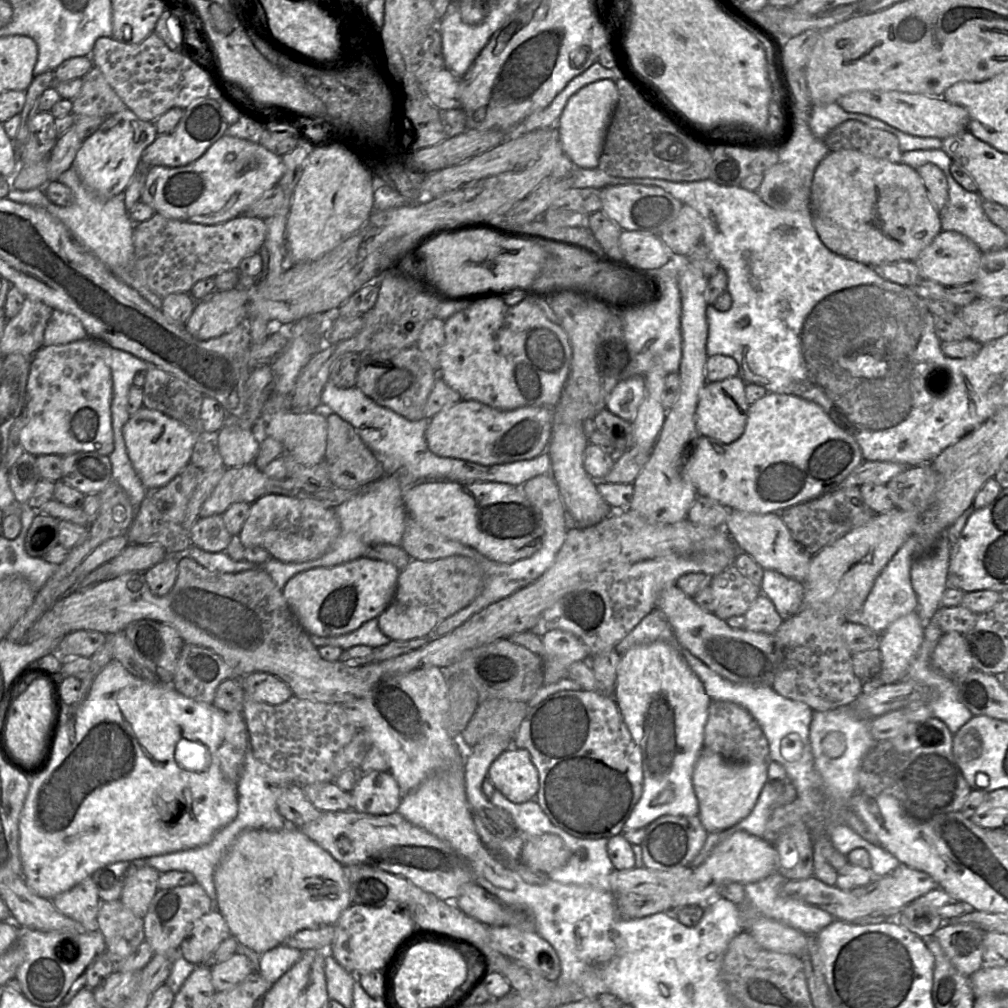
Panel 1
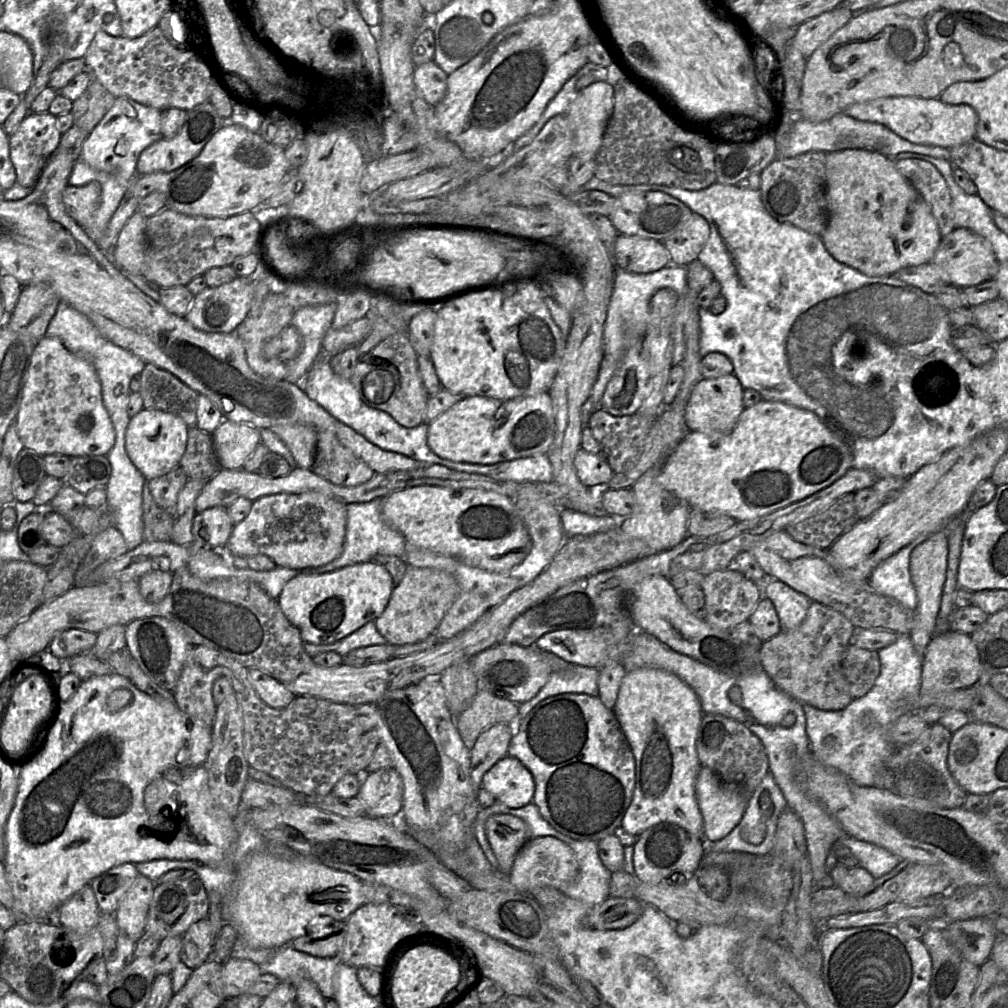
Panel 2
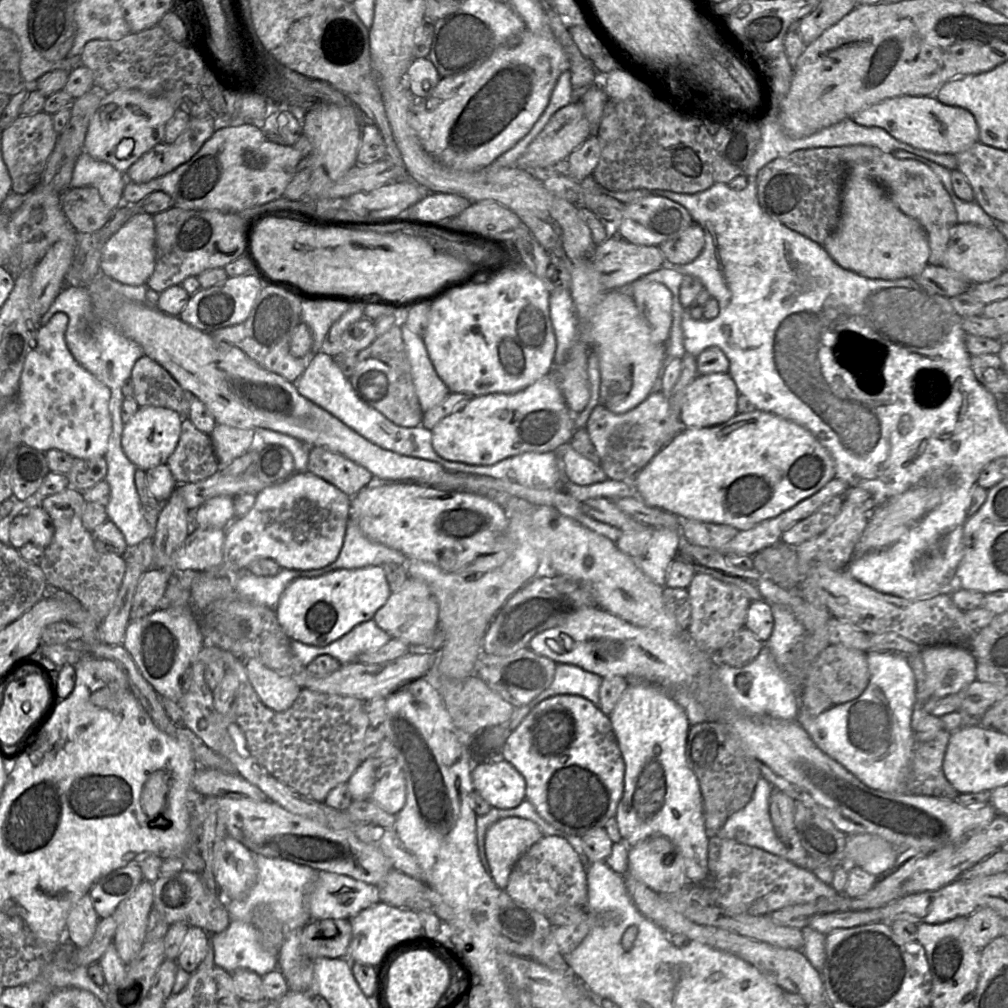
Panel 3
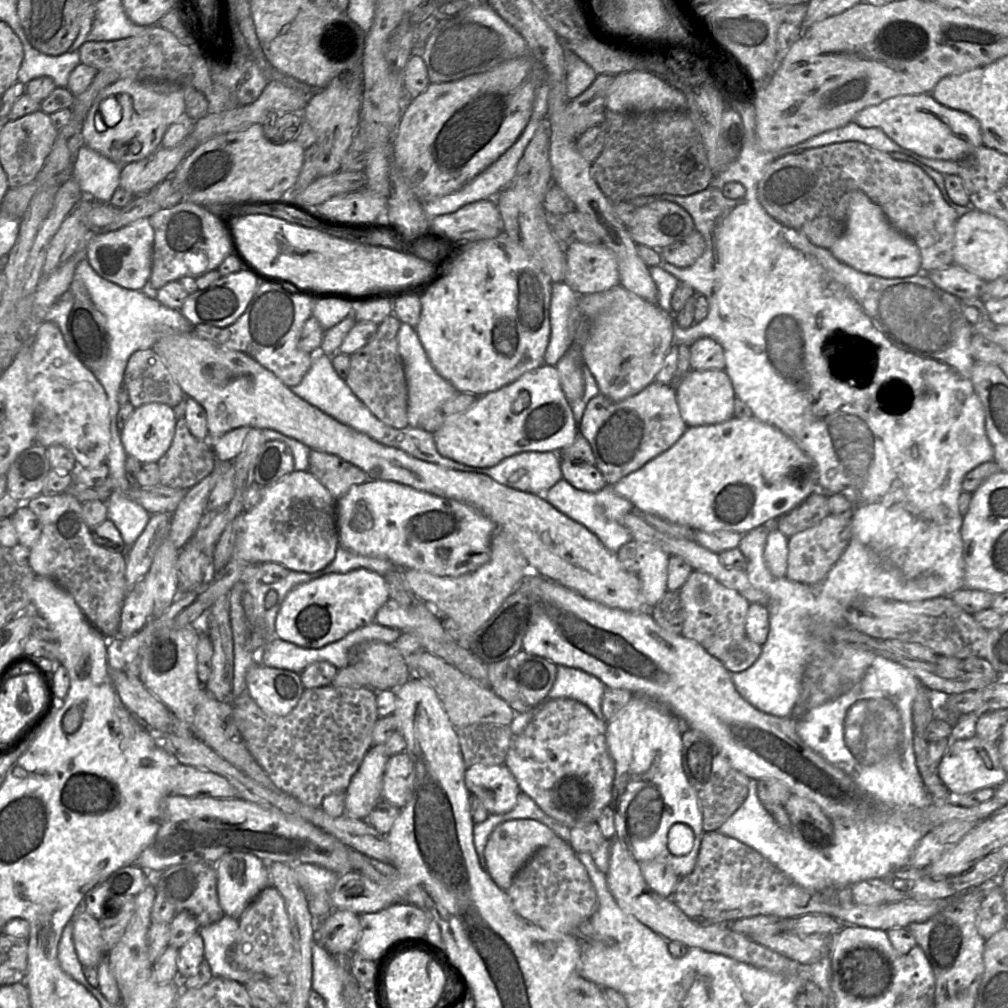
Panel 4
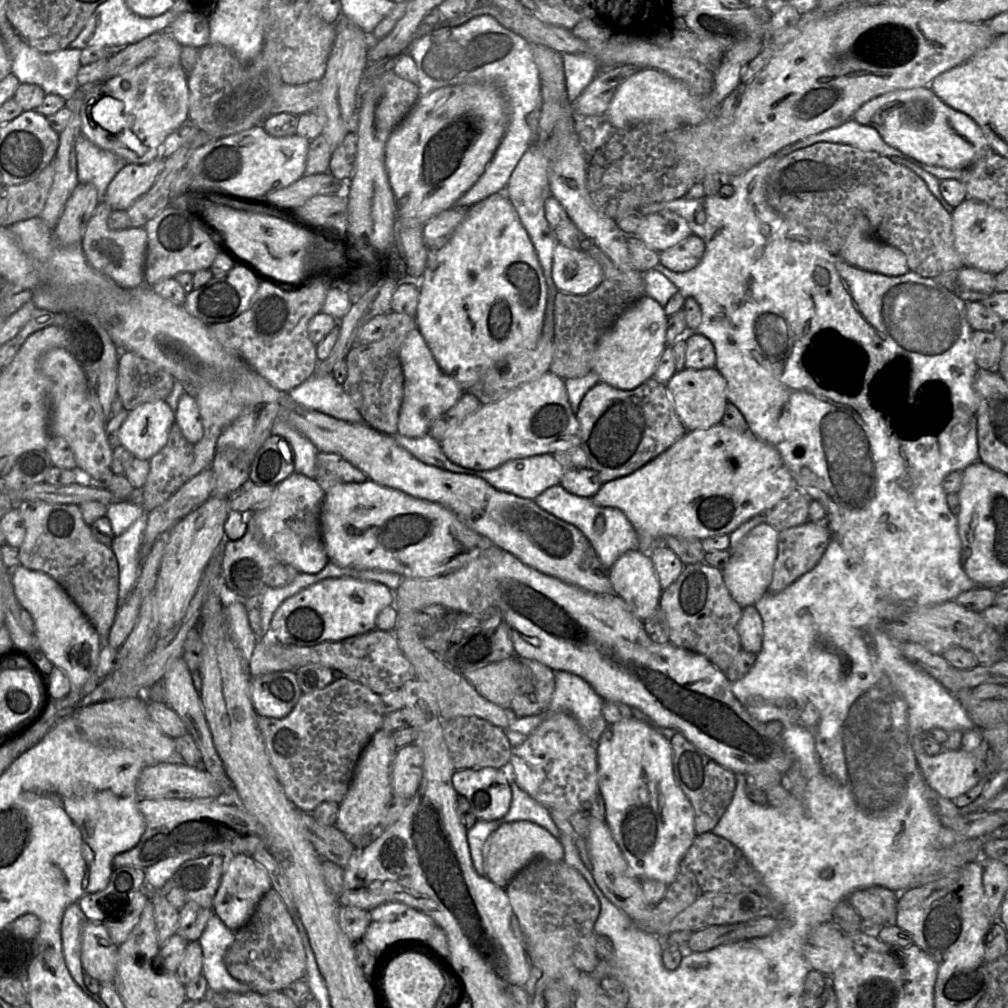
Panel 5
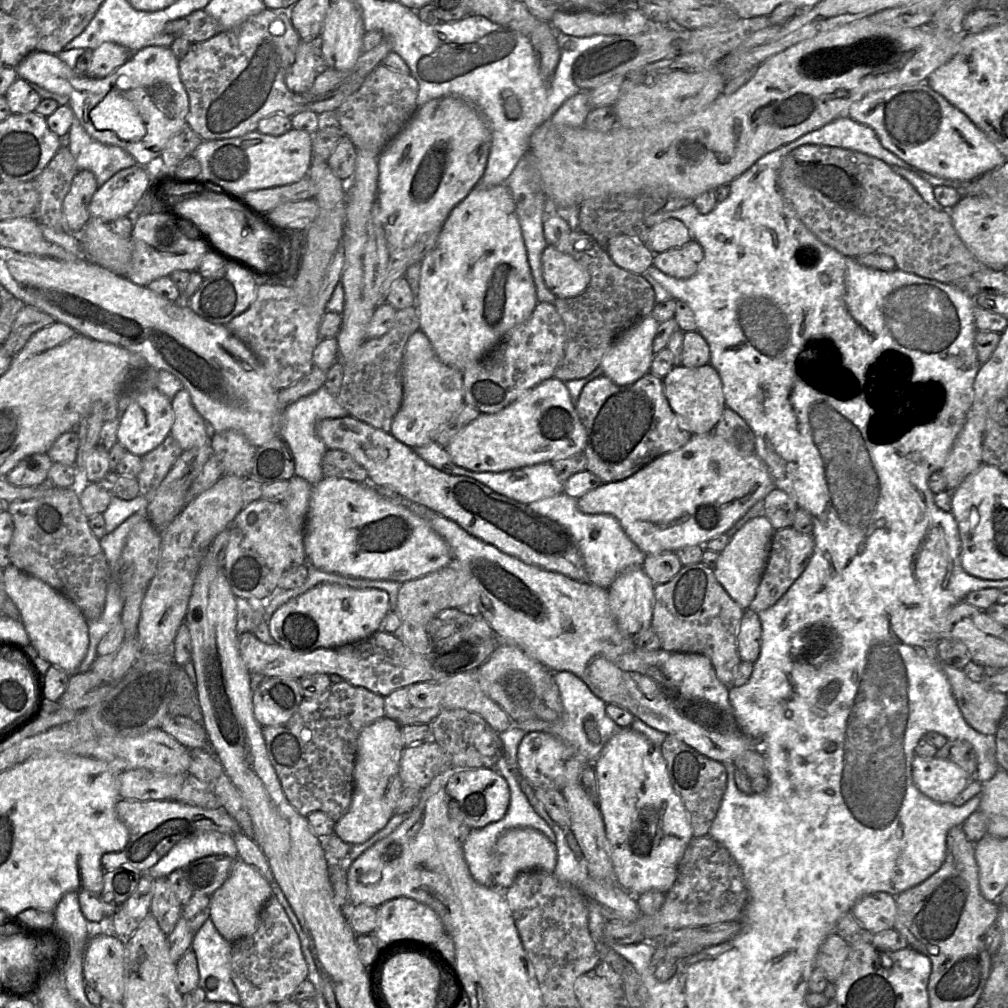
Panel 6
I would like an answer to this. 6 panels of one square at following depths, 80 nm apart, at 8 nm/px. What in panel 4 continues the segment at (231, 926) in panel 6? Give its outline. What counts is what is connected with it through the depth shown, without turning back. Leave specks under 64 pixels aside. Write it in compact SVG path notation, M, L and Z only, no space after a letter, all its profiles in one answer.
M231 852L214 865L219 904L225 915L239 919L248 905L270 885L265 862L249 853Z

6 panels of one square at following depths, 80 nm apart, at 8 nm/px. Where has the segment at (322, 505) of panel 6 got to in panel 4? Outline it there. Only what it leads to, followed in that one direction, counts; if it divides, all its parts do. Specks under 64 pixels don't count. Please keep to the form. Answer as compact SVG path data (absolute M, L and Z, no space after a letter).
M368 480L363 484L352 486L343 496L336 499L336 525L339 535L339 546L362 556L387 559L405 570L418 570L439 577L458 577L485 565L491 556L492 537L499 531L490 519L466 504L418 491L399 483L381 480Z

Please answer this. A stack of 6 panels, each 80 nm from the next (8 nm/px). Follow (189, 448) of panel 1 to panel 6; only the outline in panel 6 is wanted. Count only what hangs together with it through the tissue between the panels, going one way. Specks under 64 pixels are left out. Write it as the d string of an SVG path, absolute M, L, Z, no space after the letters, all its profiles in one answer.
M158 388L136 394L119 417L117 443L121 444L127 452L140 457L144 456L166 439L170 434L173 420L171 400L162 394Z

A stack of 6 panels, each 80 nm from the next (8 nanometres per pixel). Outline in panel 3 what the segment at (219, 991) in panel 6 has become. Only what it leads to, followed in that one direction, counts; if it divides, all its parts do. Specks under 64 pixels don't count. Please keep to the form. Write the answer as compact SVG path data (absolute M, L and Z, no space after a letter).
M232 919L228 927L209 935L214 965L229 973L247 969L263 977L278 966L278 952L262 946L262 934L250 922Z

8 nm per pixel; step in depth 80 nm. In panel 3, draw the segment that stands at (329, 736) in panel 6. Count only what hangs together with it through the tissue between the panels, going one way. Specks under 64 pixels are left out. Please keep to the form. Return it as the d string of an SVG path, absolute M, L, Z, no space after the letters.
M240 661L233 672L239 682L235 722L245 736L250 753L271 776L300 794L323 802L327 794L339 784L347 782L361 764L360 755L365 734L371 727L365 710L366 703L353 697L302 689L288 710L276 712L259 699L248 679L245 663Z

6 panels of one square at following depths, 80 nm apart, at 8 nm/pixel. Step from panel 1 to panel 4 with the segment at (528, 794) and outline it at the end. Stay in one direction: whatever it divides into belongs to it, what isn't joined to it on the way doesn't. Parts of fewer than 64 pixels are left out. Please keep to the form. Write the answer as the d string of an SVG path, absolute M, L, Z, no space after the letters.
M505 764L473 765L467 768L465 785L471 796L479 798L489 814L510 811L521 791Z

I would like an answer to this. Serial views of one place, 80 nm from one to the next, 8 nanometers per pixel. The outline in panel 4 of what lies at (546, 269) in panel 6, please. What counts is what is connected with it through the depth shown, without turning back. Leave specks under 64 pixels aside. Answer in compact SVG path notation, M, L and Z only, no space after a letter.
M572 241L565 247L565 259L563 283L578 295L600 292L619 285L617 258L603 244Z

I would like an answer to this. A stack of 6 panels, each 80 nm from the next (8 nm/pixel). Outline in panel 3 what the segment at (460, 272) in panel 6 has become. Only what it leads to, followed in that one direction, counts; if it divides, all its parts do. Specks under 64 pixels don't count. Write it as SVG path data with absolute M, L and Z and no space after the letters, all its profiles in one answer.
M526 267L482 273L480 280L456 288L430 304L428 325L422 337L432 365L450 392L471 397L514 393L530 386L554 367L555 334L549 312L550 292Z

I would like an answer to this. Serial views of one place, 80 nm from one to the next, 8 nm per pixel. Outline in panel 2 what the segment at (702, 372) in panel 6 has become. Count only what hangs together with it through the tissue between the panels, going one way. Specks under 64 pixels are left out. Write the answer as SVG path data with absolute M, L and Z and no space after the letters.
M733 374L710 379L702 377L692 389L685 406L684 419L688 430L706 434L730 433L744 410L743 390Z

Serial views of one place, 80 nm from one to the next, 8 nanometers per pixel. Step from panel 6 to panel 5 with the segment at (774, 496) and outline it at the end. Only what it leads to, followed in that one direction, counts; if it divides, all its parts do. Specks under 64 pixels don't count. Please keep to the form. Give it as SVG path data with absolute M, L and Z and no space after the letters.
M796 489L764 512L767 523L779 531L802 525L808 522L810 502L811 499L805 493Z

